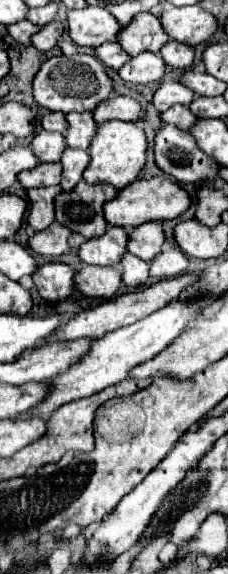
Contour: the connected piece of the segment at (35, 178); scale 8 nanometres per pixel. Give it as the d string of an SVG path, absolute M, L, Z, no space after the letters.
M40 163L36 169L30 169L30 171L20 173L18 181L20 181L26 189L58 185L58 183L62 181L62 165L60 165L60 163L52 163L52 165Z

